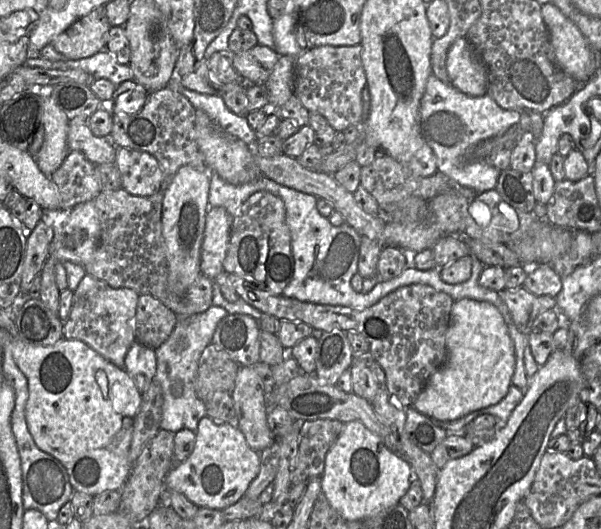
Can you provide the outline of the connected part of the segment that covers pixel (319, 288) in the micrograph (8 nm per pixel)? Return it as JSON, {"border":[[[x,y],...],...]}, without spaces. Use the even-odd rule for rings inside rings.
{"border":[[[209,168],[209,178],[209,208],[223,207],[232,218],[238,215],[241,205],[257,191],[269,191],[283,200],[286,210],[286,222],[291,234],[291,245],[295,264],[293,278],[284,289],[283,296],[303,302],[346,306],[355,310],[364,310],[373,306],[383,297],[400,287],[421,284],[431,286],[437,291],[448,294],[454,301],[472,299],[489,302],[500,312],[514,344],[515,371],[511,379],[511,384],[525,391],[527,377],[524,366],[524,349],[528,345],[527,336],[518,331],[514,325],[508,308],[499,296],[499,293],[480,286],[479,278],[485,266],[474,253],[471,252],[469,255],[472,259],[472,272],[466,282],[447,284],[441,278],[440,269],[423,271],[409,264],[397,278],[389,281],[380,281],[366,294],[357,293],[351,286],[351,278],[357,273],[358,269],[361,235],[347,223],[343,223],[340,226],[333,226],[328,218],[319,213],[317,209],[317,197],[286,187],[266,177],[261,177],[248,183],[234,185],[225,181],[217,172]]]}

